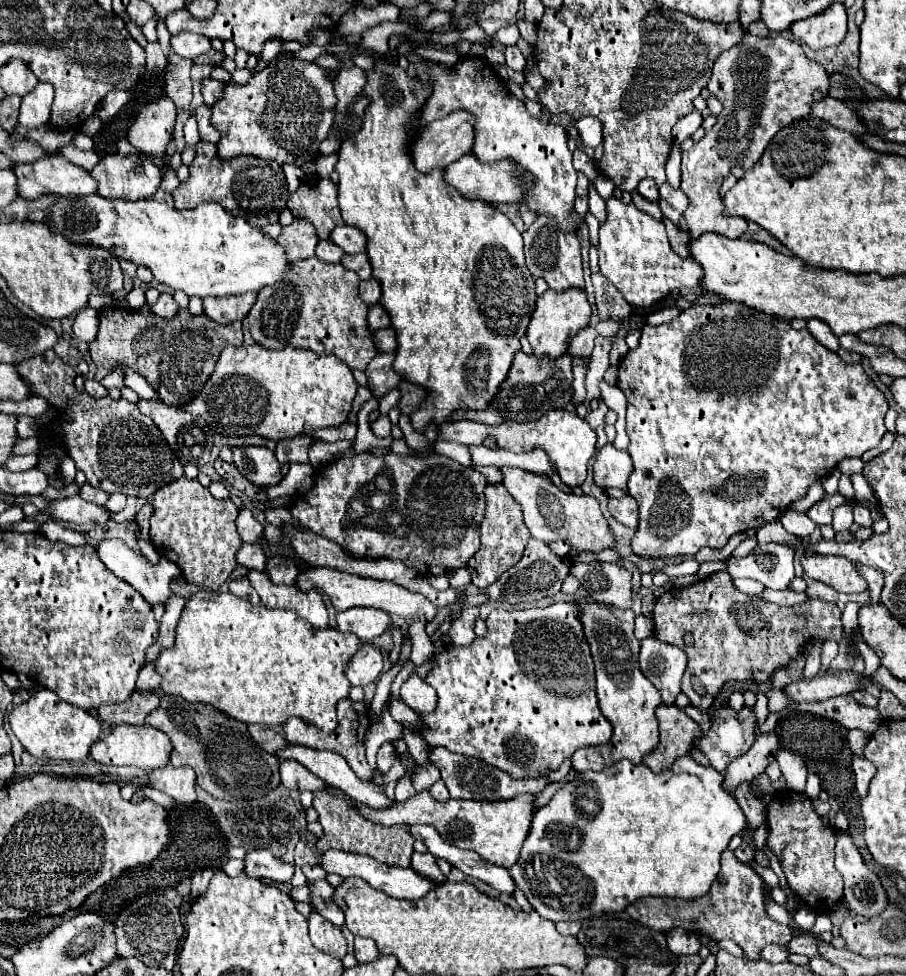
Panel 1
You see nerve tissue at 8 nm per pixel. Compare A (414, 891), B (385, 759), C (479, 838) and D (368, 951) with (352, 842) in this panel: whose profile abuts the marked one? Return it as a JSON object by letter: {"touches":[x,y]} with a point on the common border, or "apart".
{"A":{"touches":[367,855]},"B":"apart","C":{"touches":[376,821]},"D":"apart"}

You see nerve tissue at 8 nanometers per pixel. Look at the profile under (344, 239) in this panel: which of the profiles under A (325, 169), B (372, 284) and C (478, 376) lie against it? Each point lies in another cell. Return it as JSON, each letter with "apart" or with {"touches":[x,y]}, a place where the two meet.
{"A":"apart","B":"apart","C":{"touches":[361,231]}}

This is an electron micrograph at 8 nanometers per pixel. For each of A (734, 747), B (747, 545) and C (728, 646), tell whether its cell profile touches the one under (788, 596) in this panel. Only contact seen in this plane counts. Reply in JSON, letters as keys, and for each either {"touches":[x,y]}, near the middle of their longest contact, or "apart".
{"A":"apart","B":"apart","C":{"touches":[783,605]}}

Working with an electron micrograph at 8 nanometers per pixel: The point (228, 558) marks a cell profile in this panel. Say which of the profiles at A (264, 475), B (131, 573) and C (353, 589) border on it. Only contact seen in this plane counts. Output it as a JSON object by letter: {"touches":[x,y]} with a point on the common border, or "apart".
{"A":"apart","B":{"touches":[172,562]},"C":"apart"}

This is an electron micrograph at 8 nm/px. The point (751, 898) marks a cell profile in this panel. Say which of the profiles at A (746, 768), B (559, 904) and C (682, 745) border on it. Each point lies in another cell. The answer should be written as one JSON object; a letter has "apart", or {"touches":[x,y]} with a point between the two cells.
{"A":"apart","B":{"touches":[680,897]},"C":"apart"}

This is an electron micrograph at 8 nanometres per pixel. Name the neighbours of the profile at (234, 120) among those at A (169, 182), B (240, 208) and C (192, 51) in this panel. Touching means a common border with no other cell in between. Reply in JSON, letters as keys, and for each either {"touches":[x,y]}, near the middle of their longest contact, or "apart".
{"A":"apart","B":{"touches":[244,155]},"C":"apart"}

